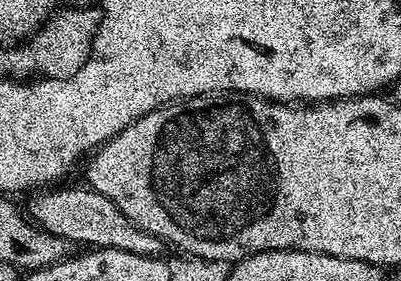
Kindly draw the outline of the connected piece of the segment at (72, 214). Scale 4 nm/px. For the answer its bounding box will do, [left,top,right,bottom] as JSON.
[24,187,165,257]

